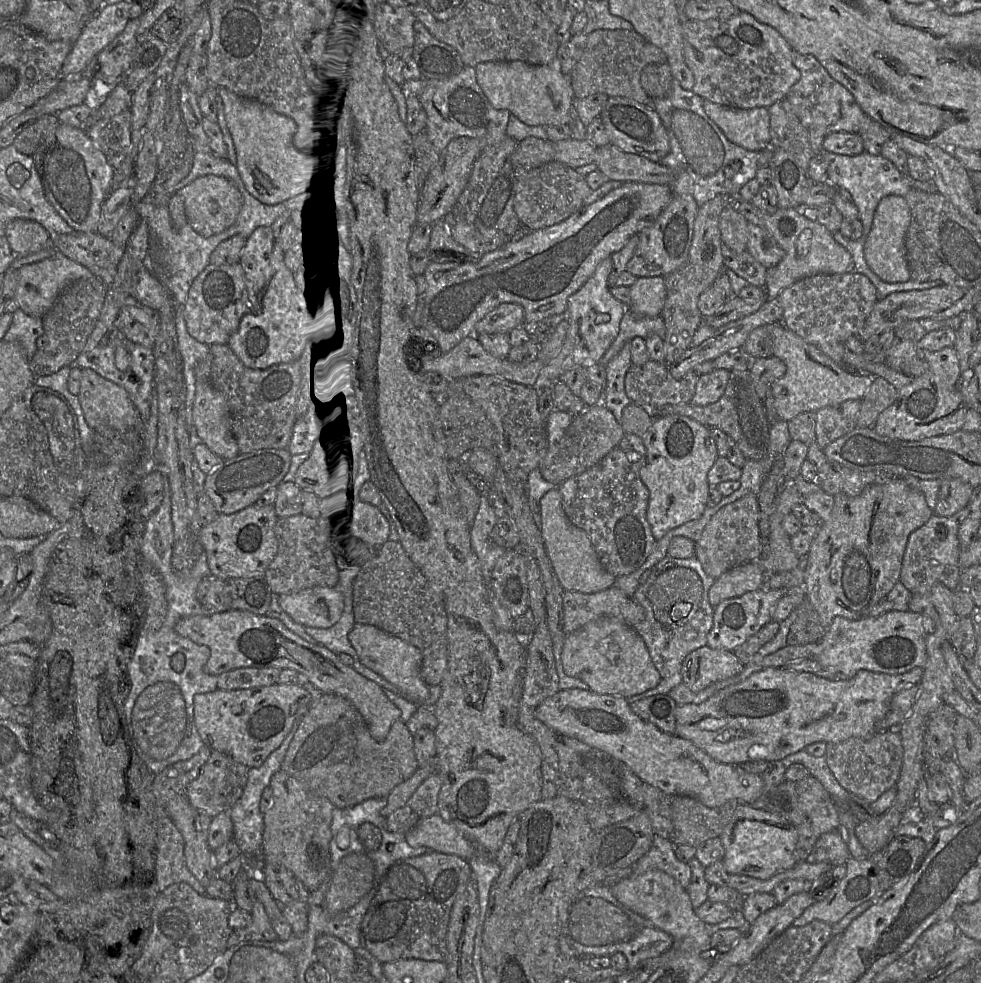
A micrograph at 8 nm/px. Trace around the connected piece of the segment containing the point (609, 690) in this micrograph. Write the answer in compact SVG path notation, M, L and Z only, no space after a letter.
M614 616L599 617L568 634L562 648L561 659L564 672L568 676L582 680L589 686L589 691L598 694L621 696L628 699L655 688L661 679L642 637L633 627Z

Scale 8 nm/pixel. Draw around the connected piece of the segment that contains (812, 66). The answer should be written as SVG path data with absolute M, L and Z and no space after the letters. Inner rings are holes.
M794 51L793 63L800 70L801 78L791 87L785 98L791 103L805 128L821 129L828 135L834 132L859 134L868 127L872 118L863 112L851 92L832 78L815 56Z

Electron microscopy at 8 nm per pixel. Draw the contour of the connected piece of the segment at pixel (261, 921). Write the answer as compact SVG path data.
M255 901L251 916L252 922L250 925L232 931L227 941L227 948L247 941L273 942L278 940L265 907L260 901Z

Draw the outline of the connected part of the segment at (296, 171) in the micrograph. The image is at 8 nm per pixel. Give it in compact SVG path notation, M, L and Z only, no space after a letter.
M218 87L217 91L236 148L237 169L250 194L265 204L280 204L314 186L329 165L335 148L315 155L306 154L297 143L295 119L224 87Z

